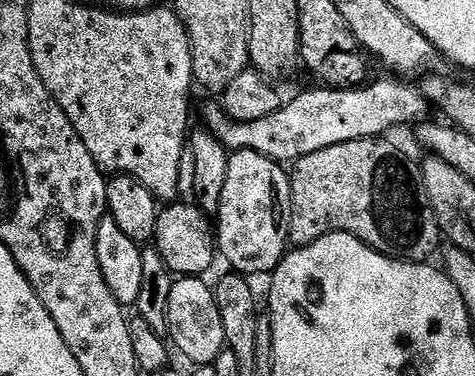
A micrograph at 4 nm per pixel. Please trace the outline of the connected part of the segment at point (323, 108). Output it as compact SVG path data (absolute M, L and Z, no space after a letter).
M391 78L391 79L395 80L379 80L373 84L368 83L362 86L355 86L355 87L352 86L350 88L332 88L330 86L317 86L319 88L303 92L297 98L293 99L289 103L287 103L286 101L283 105L280 105L280 108L277 111L271 112L269 115L266 115L265 118L255 119L253 122L249 123L245 123L243 121L236 121L232 119L218 103L209 104L203 110L203 118L206 122L206 124L204 125L206 131L209 131L212 134L214 134L214 136L217 137L218 140L221 141L224 146L226 146L229 152L234 152L237 150L253 150L261 153L267 158L276 161L277 163L291 164L294 163L296 160L299 160L301 157L305 157L308 156L309 154L316 153L317 150L324 149L327 146L339 145L341 142L347 142L347 141L379 138L382 137L383 135L386 135L387 134L386 131L395 126L401 126L403 124L409 124L411 122L413 122L413 124L422 123L428 117L426 115L428 114L429 110L431 111L430 101L427 101L427 99L424 98L422 89L419 89L416 85L415 87L413 87L409 84L399 82L397 80L400 79L397 78Z

